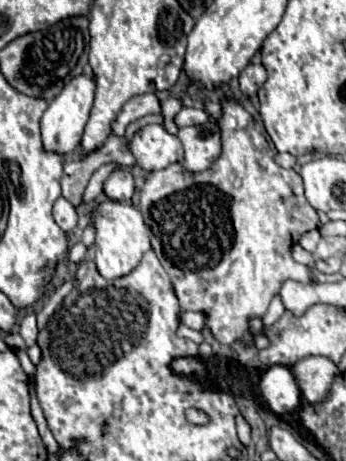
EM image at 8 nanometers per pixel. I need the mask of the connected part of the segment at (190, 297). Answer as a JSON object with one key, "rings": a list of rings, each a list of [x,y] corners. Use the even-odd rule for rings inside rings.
{"rings":[[[233,100],[223,102],[223,118],[219,120],[219,126],[223,138],[221,158],[209,170],[199,174],[187,172],[179,164],[151,172],[141,188],[139,208],[143,212],[145,224],[151,228],[151,246],[171,276],[181,310],[205,314],[205,322],[213,336],[223,344],[233,344],[243,332],[247,332],[249,318],[263,316],[267,312],[267,306],[281,290],[283,280],[291,278],[309,282],[311,268],[297,264],[291,258],[291,248],[301,234],[319,228],[319,216],[303,196],[301,176],[295,170],[277,166],[267,138],[257,132],[255,120],[243,106]]]}

